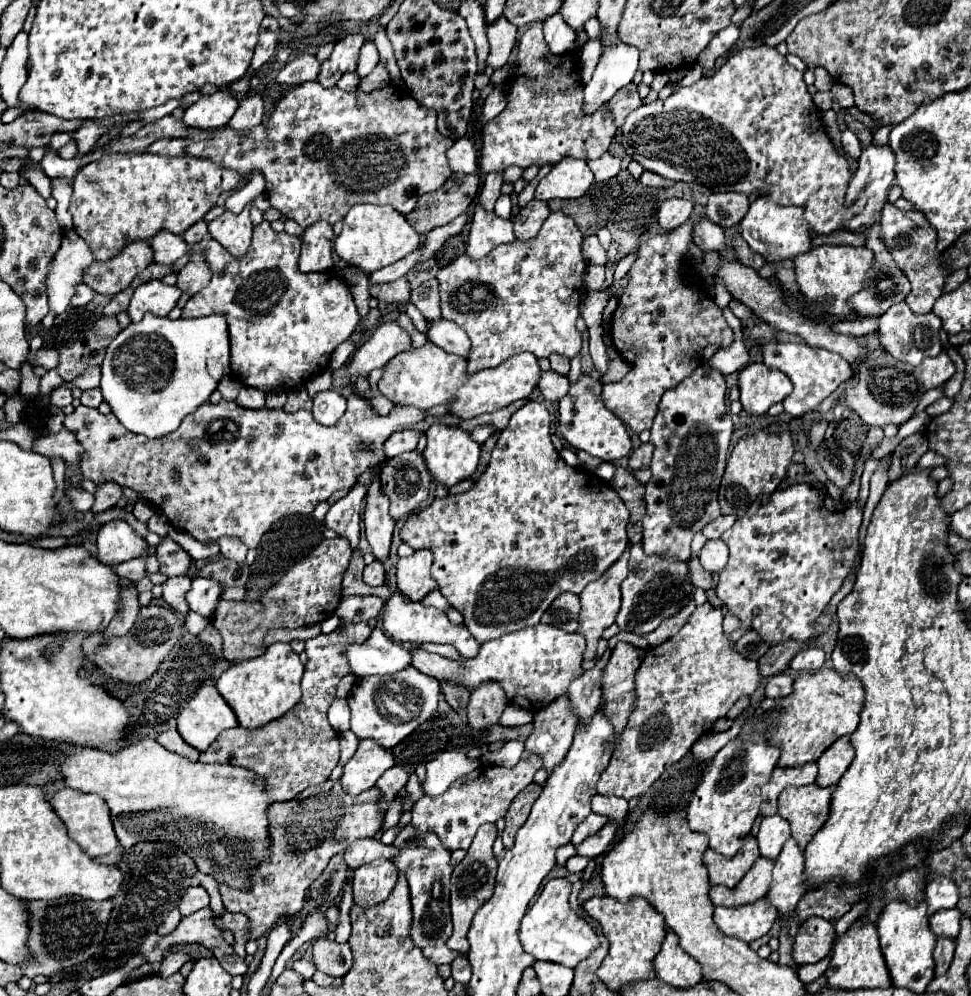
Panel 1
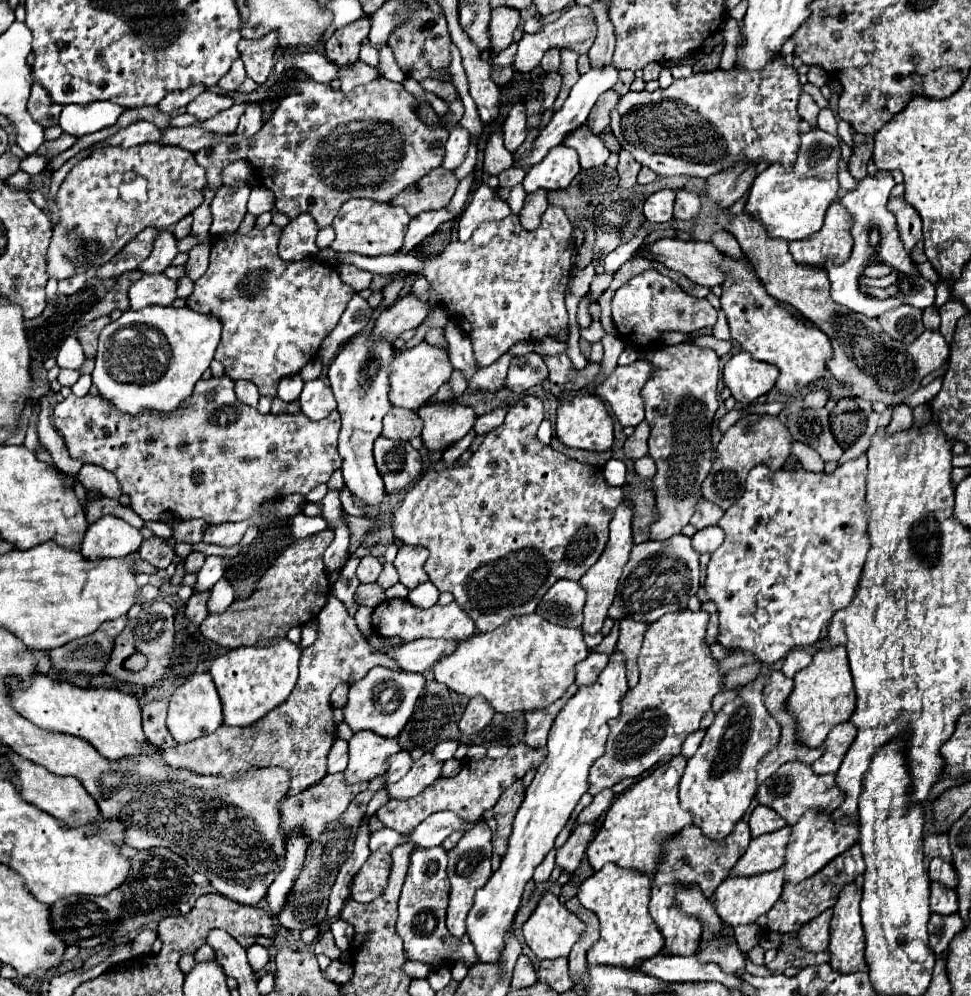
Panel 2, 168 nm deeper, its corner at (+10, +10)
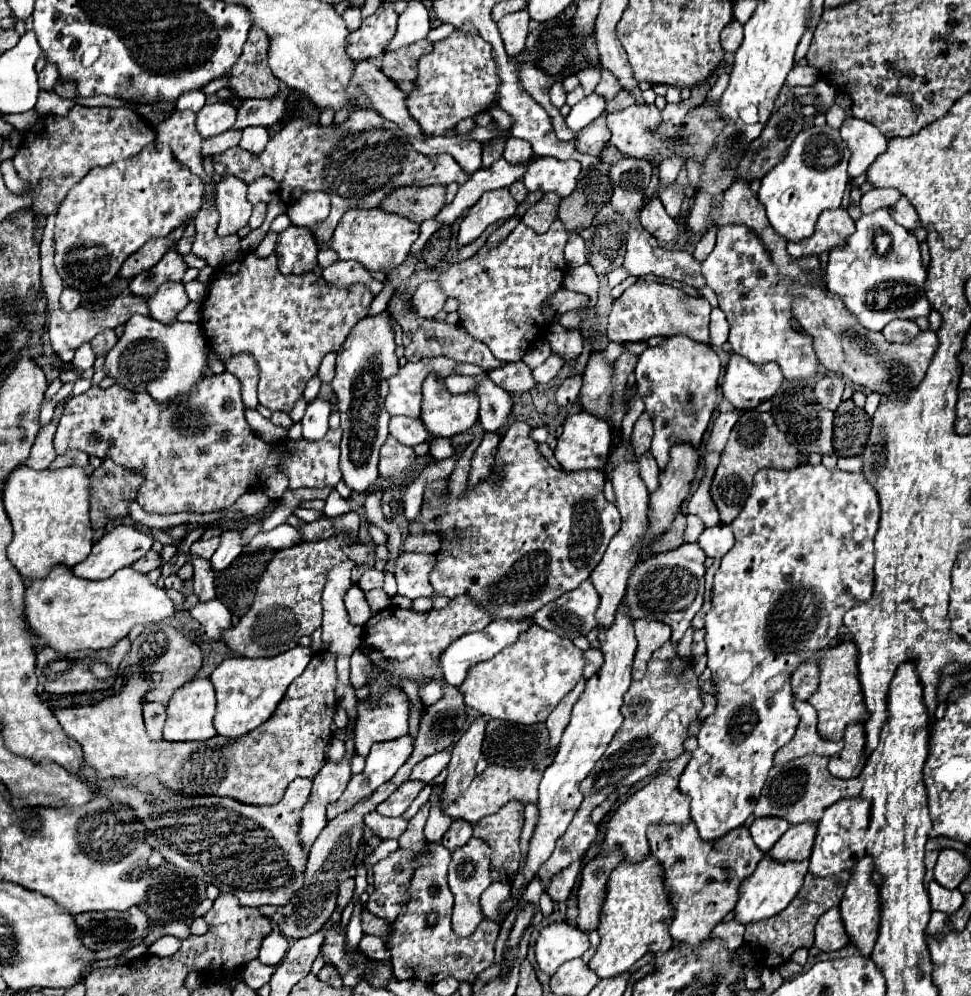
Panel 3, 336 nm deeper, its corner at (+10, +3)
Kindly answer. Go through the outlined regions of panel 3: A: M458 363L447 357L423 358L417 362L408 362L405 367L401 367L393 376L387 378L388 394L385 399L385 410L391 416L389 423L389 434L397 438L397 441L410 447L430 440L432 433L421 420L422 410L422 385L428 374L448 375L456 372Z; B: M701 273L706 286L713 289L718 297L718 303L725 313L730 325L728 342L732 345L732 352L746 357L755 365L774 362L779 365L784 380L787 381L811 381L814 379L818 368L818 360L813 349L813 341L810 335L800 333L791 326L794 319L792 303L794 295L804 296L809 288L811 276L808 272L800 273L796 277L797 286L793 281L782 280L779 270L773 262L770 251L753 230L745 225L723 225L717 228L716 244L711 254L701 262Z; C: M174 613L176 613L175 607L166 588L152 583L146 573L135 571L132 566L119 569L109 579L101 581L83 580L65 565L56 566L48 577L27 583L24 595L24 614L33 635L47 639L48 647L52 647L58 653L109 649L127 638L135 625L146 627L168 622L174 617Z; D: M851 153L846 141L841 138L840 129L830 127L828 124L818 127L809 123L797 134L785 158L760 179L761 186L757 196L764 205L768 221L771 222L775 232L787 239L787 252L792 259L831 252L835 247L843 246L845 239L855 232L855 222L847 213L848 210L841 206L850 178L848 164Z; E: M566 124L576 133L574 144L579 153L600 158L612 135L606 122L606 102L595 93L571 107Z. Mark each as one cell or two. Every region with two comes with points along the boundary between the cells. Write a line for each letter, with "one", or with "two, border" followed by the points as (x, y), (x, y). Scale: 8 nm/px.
A: two, border (391, 416), (403, 415), (419, 418)
B: one
C: one
D: two, border (841, 207), (824, 209), (816, 218), (813, 232), (809, 236), (800, 240), (787, 241)
E: two, border (605, 112), (603, 111), (576, 133)

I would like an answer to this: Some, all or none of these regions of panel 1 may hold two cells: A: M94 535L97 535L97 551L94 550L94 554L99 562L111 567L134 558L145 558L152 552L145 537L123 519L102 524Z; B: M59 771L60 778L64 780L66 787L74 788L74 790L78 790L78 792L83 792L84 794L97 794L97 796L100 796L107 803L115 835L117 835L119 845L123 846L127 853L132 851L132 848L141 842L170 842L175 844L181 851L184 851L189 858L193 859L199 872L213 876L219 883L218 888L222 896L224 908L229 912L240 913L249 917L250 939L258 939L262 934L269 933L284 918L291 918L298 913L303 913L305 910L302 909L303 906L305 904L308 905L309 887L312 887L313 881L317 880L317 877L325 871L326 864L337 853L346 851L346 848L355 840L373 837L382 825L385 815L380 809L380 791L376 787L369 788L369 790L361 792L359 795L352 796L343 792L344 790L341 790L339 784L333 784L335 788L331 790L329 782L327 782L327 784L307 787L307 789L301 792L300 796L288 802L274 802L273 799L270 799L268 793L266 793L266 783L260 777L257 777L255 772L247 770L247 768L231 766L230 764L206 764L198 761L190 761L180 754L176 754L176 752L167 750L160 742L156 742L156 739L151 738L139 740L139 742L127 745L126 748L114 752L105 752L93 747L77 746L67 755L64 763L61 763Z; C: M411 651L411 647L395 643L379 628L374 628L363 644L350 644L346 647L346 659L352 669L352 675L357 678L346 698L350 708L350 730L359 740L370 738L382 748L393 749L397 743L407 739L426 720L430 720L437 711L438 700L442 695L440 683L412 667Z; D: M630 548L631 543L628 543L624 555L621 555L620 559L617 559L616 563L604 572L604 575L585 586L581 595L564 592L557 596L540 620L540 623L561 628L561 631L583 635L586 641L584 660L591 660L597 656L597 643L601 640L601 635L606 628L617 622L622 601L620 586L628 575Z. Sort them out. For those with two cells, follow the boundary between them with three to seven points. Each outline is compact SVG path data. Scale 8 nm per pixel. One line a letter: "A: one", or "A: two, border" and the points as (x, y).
A: one
B: two, border (274, 803), (266, 809), (270, 854), (253, 872), (249, 888), (242, 890), (219, 883)
C: two, border (411, 667), (409, 666), (390, 674), (372, 674), (357, 678)
D: two, border (580, 595), (580, 614), (578, 632)

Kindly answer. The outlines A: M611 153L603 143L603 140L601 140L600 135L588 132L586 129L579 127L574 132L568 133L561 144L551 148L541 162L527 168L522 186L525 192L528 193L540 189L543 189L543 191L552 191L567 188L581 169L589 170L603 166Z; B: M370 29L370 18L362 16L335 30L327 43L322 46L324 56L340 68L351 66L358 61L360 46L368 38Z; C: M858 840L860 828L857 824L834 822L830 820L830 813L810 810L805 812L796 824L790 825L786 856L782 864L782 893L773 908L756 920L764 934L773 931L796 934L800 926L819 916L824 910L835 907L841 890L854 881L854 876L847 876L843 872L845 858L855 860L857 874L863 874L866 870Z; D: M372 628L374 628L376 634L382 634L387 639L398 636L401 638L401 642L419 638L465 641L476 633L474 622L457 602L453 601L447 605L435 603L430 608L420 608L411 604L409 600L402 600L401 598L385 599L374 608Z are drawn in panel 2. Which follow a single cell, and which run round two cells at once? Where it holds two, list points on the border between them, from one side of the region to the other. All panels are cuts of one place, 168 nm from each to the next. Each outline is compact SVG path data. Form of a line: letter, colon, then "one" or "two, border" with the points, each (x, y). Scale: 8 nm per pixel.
A: two, border (561, 143), (575, 151), (582, 168)
B: one
C: two, border (857, 843), (853, 842), (802, 881), (784, 883)
D: one

